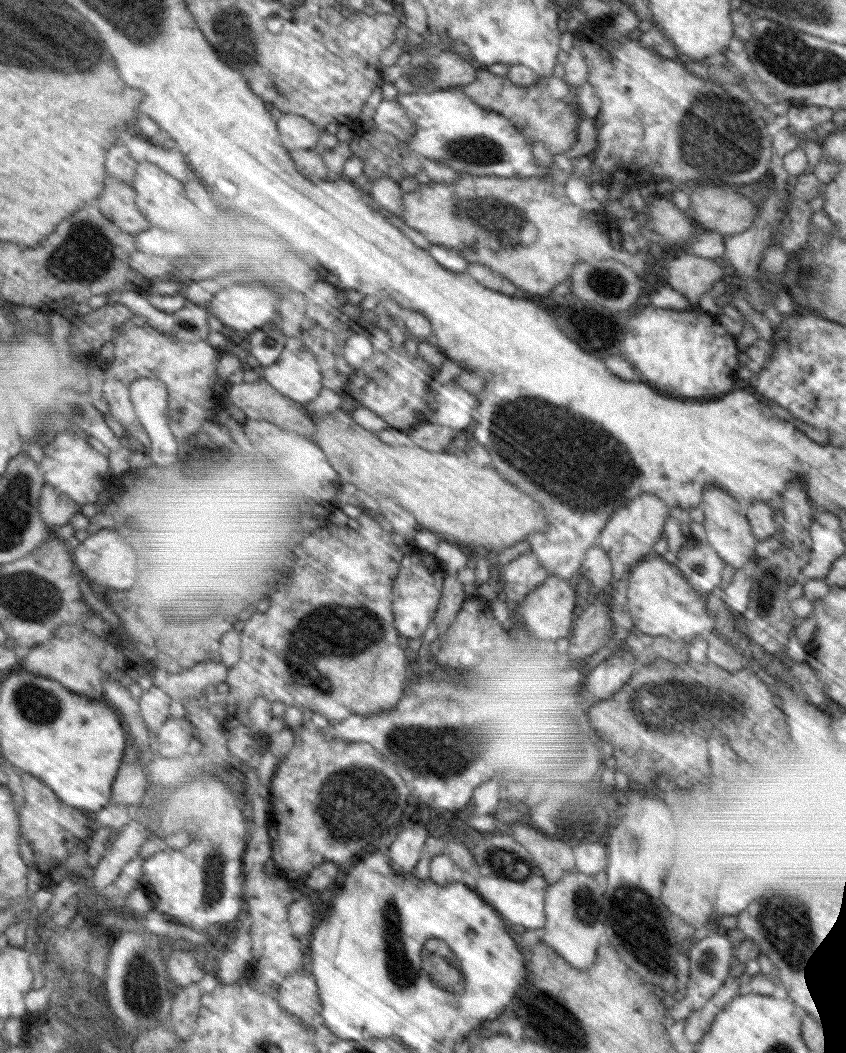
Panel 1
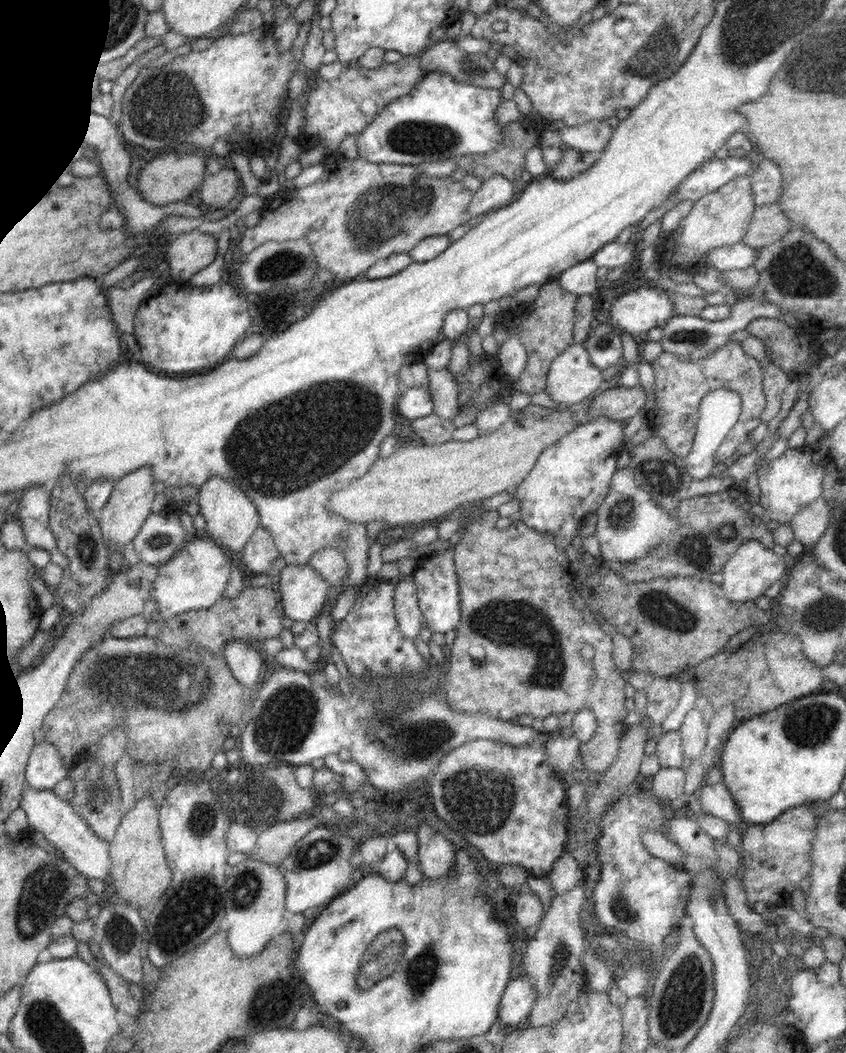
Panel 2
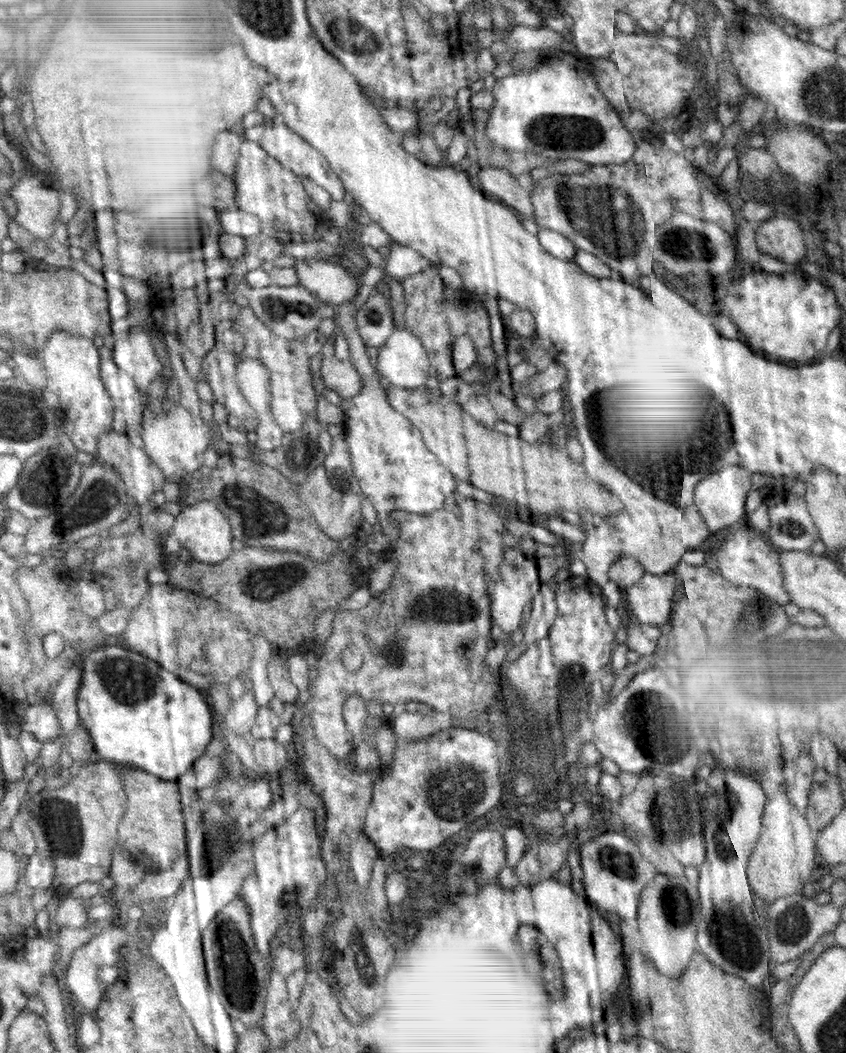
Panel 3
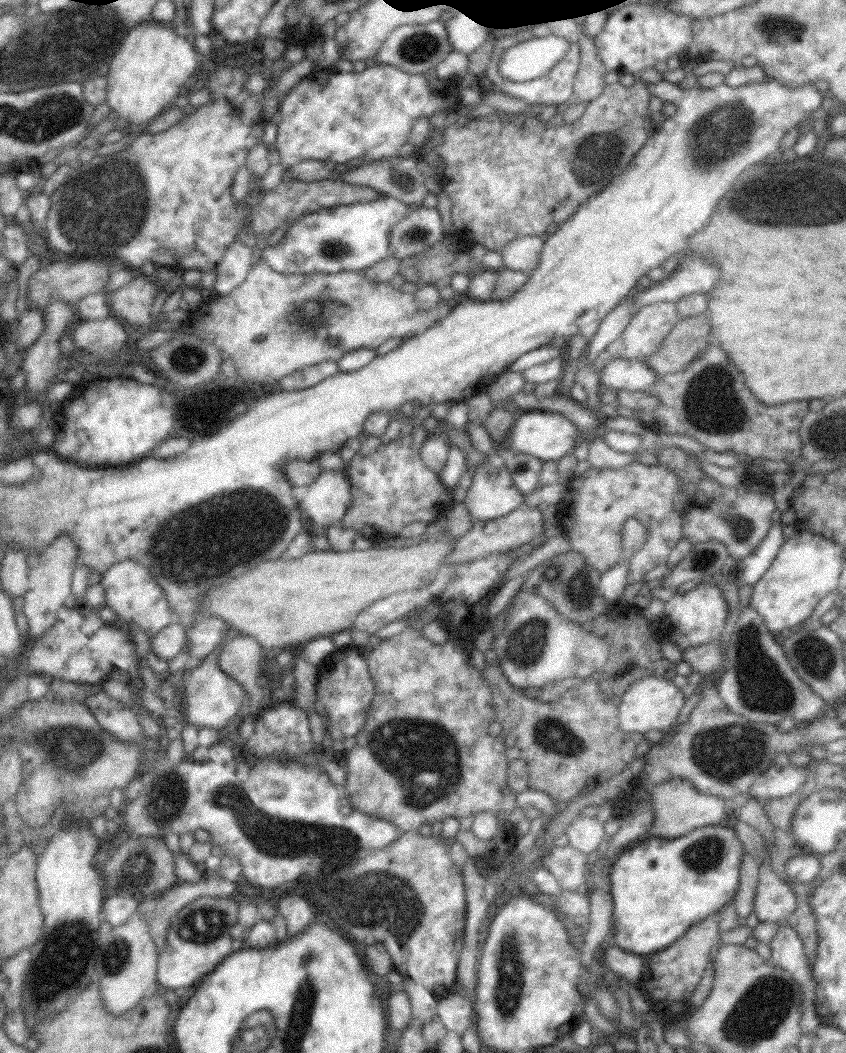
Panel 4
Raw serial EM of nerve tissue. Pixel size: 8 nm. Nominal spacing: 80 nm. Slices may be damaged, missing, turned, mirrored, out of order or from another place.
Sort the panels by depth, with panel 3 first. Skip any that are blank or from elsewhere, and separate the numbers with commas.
3, 2, 1, 4

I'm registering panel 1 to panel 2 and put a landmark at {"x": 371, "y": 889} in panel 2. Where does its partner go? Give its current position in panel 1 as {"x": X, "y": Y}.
{"x": 461, "y": 901}

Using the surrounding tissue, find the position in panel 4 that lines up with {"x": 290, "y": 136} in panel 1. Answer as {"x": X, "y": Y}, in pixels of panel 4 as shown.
{"x": 527, "y": 258}

